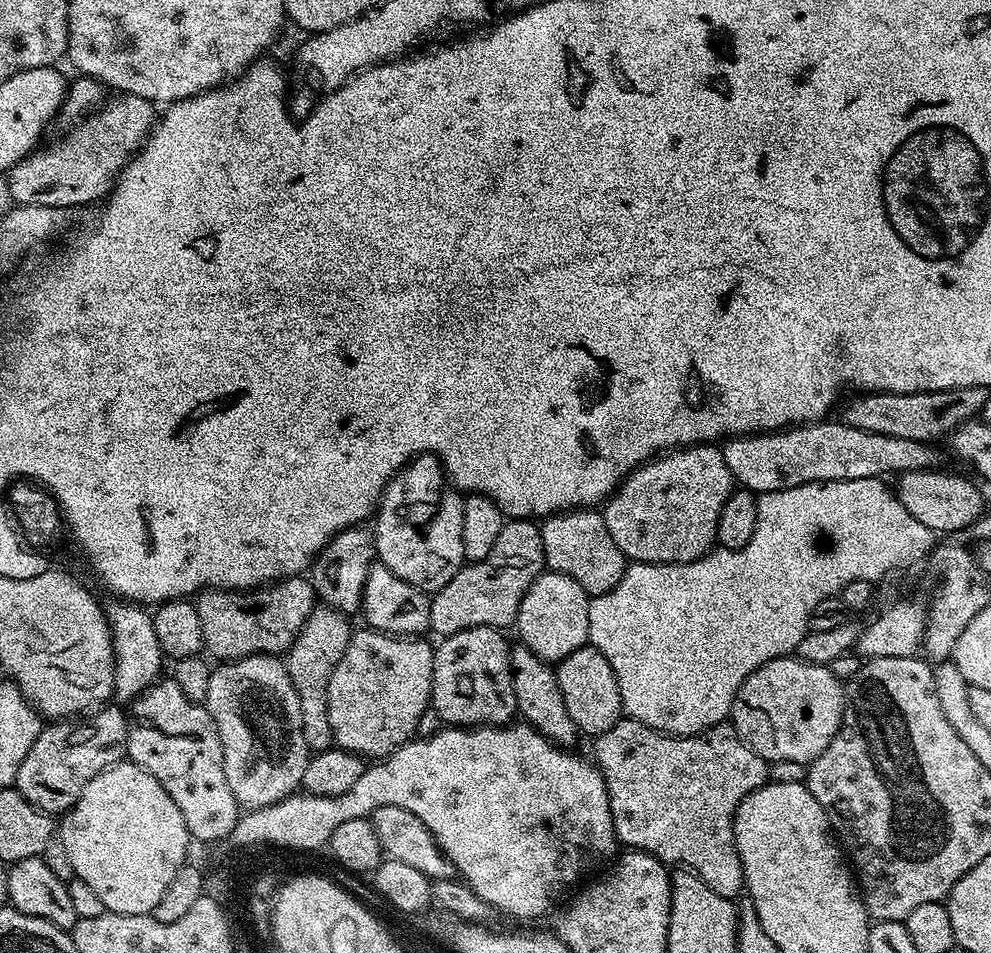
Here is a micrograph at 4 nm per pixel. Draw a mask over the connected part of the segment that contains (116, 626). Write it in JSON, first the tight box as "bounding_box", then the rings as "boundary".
{"bounding_box":[106,603,166,706],"boundary":[[[109,603],[106,611],[108,622],[112,625],[112,644],[116,648],[114,700],[117,705],[128,706],[161,679],[160,667],[166,664],[166,657],[162,646],[158,646],[158,634],[154,634],[151,615],[139,604],[119,603]]]}

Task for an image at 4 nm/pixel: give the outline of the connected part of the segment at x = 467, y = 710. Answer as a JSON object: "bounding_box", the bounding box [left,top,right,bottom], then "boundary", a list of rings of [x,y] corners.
{"bounding_box":[430,628,517,726],"boundary":[[[467,628],[453,636],[445,636],[435,645],[434,674],[432,675],[432,703],[430,707],[448,726],[503,726],[517,719],[516,695],[512,681],[510,644],[504,641],[505,633],[499,628]]]}

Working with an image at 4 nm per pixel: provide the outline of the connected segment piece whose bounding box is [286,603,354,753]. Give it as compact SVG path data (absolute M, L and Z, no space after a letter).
M317 603L306 620L306 626L286 653L290 682L294 682L294 690L298 690L298 706L302 706L302 734L313 753L325 752L334 744L330 730L328 691L330 674L334 674L334 666L338 666L342 654L346 654L346 646L354 631L353 625L348 625L348 620L345 613L334 610L329 604Z

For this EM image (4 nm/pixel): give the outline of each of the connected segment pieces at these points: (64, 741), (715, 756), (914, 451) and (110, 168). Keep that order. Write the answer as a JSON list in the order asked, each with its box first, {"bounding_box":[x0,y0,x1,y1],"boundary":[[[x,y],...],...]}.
[{"bounding_box":[15,706,128,814],"boundary":[[[100,706],[83,718],[49,723],[38,734],[34,746],[30,746],[30,754],[26,754],[22,766],[18,766],[15,787],[35,808],[49,814],[67,813],[93,778],[127,757],[128,721],[123,707]]]},{"bounding_box":[594,718,769,901],"boundary":[[[622,718],[610,730],[606,730],[606,734],[595,737],[594,744],[596,744],[594,763],[604,776],[604,785],[608,791],[610,814],[614,822],[617,841],[625,849],[649,852],[650,855],[658,857],[659,860],[663,860],[669,866],[683,865],[685,869],[691,870],[700,876],[702,882],[706,882],[706,886],[710,886],[710,890],[714,890],[714,894],[722,894],[722,898],[735,901],[744,888],[744,871],[742,870],[742,862],[738,858],[738,846],[734,838],[734,818],[741,802],[751,792],[758,790],[763,784],[769,783],[769,761],[763,760],[750,745],[745,744],[744,739],[738,735],[735,728],[728,722],[716,724],[712,728],[706,729],[705,732],[699,732],[696,736],[670,736],[663,732],[655,732],[653,728],[637,720]]]},{"bounding_box":[722,422,937,494],"boundary":[[[843,422],[828,423],[801,424],[779,432],[731,437],[723,445],[722,451],[733,481],[738,482],[741,488],[759,494],[790,490],[810,482],[889,478],[905,472],[930,472],[937,467],[936,452],[932,449],[935,447],[931,443],[914,442],[910,438],[890,438],[886,434],[858,430]]]},{"bounding_box":[6,94,158,210],"boundary":[[[124,94],[116,99],[120,100],[109,99],[95,112],[73,123],[57,144],[33,151],[6,173],[8,192],[17,205],[73,210],[107,197],[124,167],[143,148],[158,119],[157,105],[146,98]]]}]

